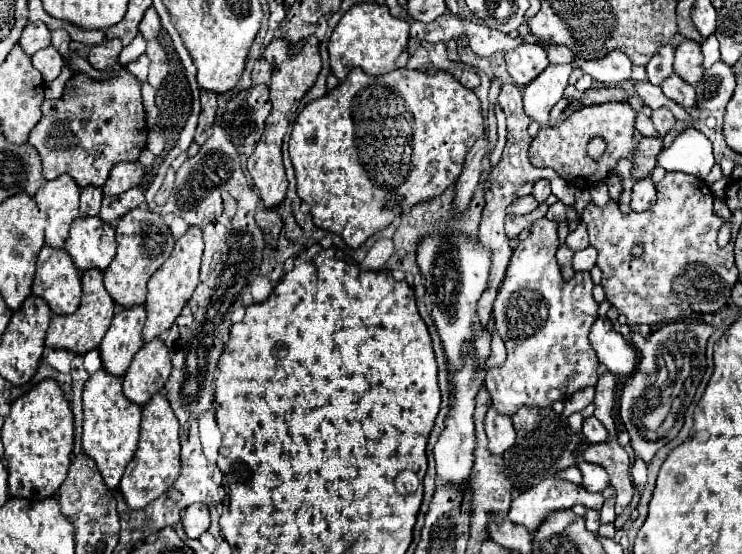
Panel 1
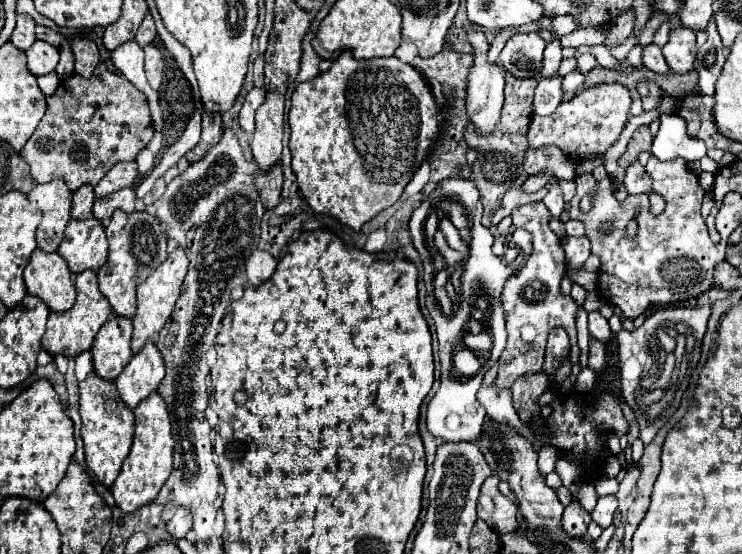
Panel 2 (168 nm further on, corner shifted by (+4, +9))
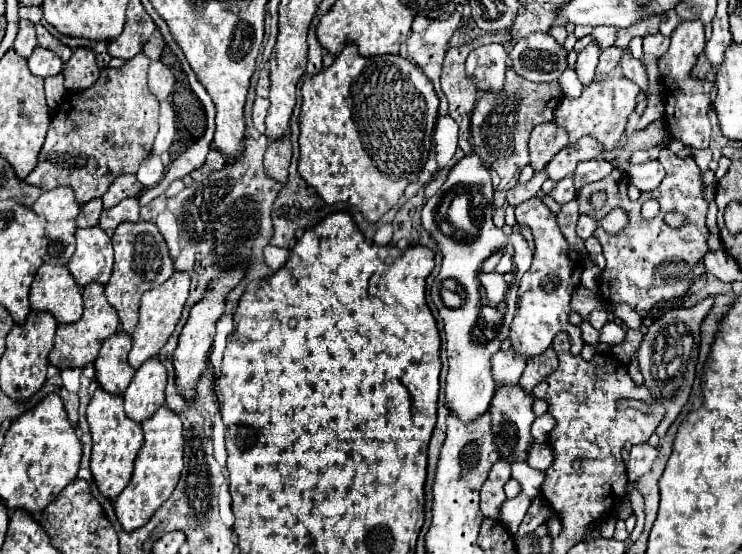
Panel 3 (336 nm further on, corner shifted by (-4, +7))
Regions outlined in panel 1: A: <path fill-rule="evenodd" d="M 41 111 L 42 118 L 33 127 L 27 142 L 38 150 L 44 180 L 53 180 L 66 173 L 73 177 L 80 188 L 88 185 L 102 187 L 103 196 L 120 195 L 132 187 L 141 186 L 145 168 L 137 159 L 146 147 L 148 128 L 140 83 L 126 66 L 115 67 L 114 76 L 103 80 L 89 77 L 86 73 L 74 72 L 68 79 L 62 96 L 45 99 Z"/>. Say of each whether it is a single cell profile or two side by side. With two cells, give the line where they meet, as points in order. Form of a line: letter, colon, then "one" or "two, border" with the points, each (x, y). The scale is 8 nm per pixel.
A: two, border (137, 160), (118, 162), (109, 171), (102, 187)

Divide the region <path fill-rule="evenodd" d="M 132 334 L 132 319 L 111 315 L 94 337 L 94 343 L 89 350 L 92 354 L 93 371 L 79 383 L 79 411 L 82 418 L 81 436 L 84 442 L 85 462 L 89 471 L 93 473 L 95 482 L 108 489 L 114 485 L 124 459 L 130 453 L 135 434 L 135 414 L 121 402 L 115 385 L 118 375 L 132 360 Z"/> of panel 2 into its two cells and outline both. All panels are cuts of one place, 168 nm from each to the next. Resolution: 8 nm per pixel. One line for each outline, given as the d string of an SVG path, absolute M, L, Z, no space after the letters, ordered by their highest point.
M111 315L102 325L89 350L96 375L108 382L116 381L124 367L132 360L132 334L132 319Z
M92 371L79 386L85 462L89 471L93 473L95 482L109 489L114 485L124 459L130 453L135 434L135 414L121 402L115 382L103 380Z

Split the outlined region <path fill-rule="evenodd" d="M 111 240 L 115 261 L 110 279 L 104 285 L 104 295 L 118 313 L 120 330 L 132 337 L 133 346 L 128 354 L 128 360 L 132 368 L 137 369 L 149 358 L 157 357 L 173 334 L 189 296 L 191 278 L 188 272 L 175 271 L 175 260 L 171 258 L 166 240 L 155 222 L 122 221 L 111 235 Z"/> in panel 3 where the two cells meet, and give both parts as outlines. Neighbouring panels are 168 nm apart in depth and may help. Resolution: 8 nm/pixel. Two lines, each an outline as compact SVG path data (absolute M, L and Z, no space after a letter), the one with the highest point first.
M122 221L119 226L116 227L116 231L111 235L111 240L113 242L115 261L110 279L104 285L104 295L106 295L106 299L108 299L112 308L118 313L120 330L131 335L136 325L138 325L142 295L144 295L144 292L158 287L158 285L170 279L170 276L175 272L175 260L170 256L168 245L166 244L164 236L160 233L160 229L158 229L156 223L152 221Z
M175 271L165 283L144 292L140 301L138 325L131 334L133 346L128 354L128 360L132 368L137 369L149 358L157 357L157 354L166 345L181 318L190 286L191 278L188 272Z

